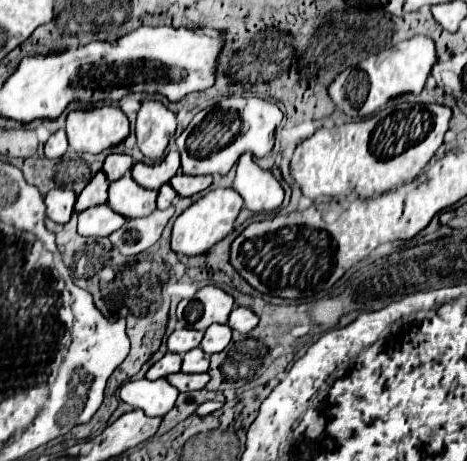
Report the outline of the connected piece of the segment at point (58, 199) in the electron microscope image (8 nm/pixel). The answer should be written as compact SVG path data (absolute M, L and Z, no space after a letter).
M51 189L45 195L45 205L47 205L47 217L55 223L67 223L71 219L73 207L75 207L77 195L69 189Z

